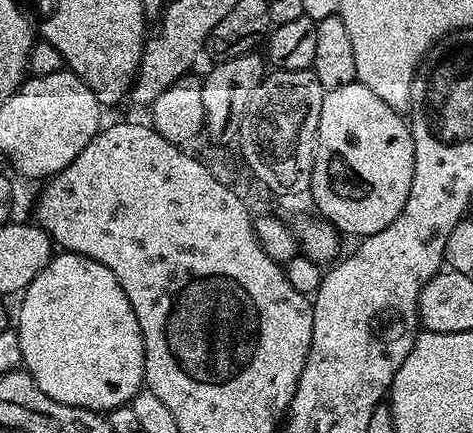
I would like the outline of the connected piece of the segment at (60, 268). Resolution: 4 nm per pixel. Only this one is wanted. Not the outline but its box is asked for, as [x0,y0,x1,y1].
[16,254,146,413]

